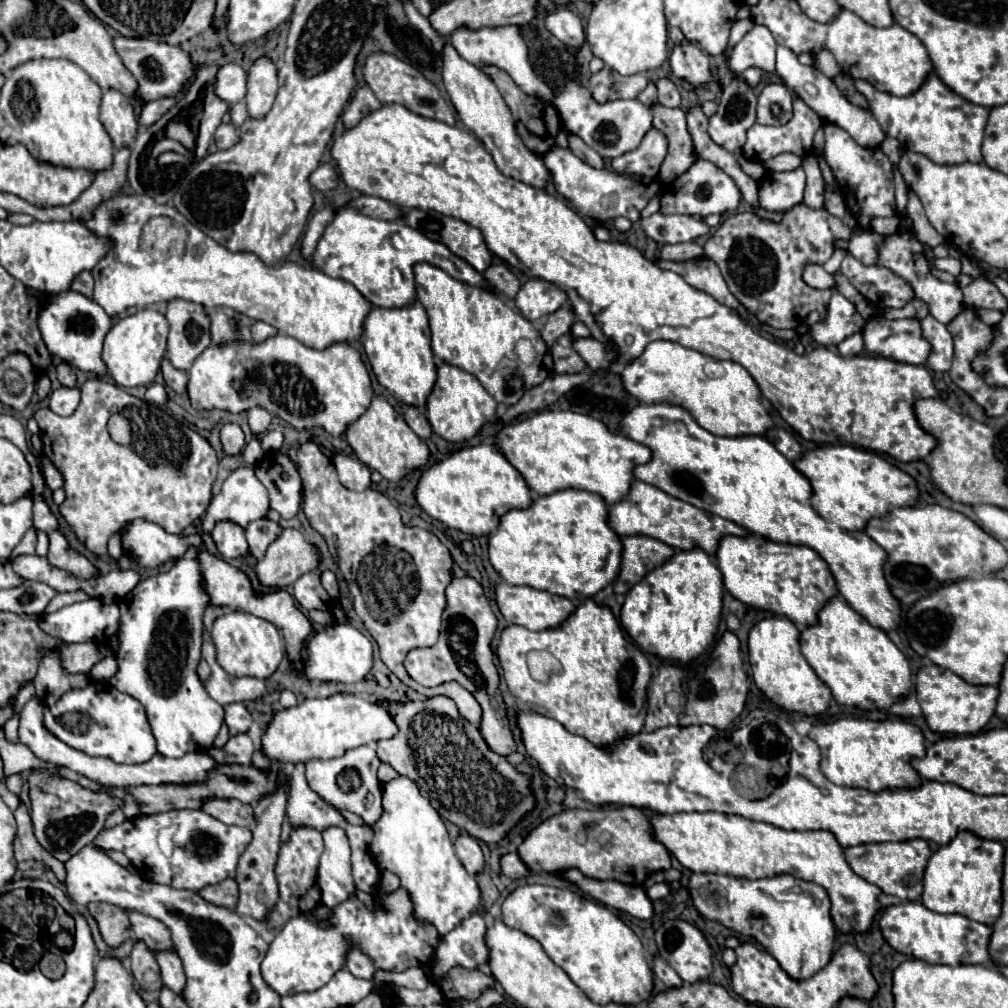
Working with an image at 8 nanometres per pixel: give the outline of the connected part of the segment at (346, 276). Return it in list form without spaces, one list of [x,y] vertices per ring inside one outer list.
[[[343,206],[337,210],[335,220],[325,228],[313,252],[315,268],[319,268],[331,278],[339,278],[353,284],[365,296],[365,300],[381,308],[401,308],[415,300],[413,266],[417,262],[433,264],[461,282],[487,288],[483,276],[473,270],[465,260],[455,256],[445,244],[429,240],[421,232],[409,228],[405,222],[377,220],[365,216],[353,206]]]

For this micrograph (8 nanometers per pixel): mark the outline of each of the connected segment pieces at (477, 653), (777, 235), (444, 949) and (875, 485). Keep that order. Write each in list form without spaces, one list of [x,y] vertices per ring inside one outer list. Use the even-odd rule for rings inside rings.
[[[473,576],[453,578],[447,586],[447,608],[443,610],[443,624],[441,634],[435,646],[431,648],[415,648],[405,658],[405,668],[409,676],[419,682],[421,686],[439,686],[443,682],[457,680],[463,688],[467,688],[483,708],[481,720],[481,734],[489,748],[501,756],[507,756],[517,750],[513,740],[503,698],[499,692],[499,672],[493,664],[491,652],[491,638],[497,630],[497,618],[483,594],[481,584]]]
[[[797,204],[789,212],[783,214],[781,224],[773,224],[769,220],[763,220],[753,212],[735,214],[735,216],[721,222],[719,230],[705,242],[703,248],[705,248],[705,256],[711,258],[719,266],[719,270],[721,270],[729,290],[735,294],[735,298],[749,312],[753,312],[761,324],[767,324],[771,328],[793,328],[795,330],[797,326],[803,324],[803,320],[807,318],[809,312],[817,310],[817,312],[825,314],[831,292],[833,292],[833,290],[809,288],[801,280],[803,264],[807,264],[807,262],[823,264],[833,254],[833,240],[837,240],[837,238],[849,240],[851,236],[853,236],[853,230],[841,218],[829,214],[825,208],[813,210],[805,204]]]
[[[473,914],[457,928],[445,934],[435,950],[431,974],[439,982],[455,966],[477,970],[489,962],[489,946],[485,944],[487,924],[483,916]]]
[[[829,444],[801,454],[793,466],[811,482],[811,506],[815,512],[843,530],[863,530],[867,520],[893,508],[913,506],[919,490],[915,480],[875,452],[847,444]]]

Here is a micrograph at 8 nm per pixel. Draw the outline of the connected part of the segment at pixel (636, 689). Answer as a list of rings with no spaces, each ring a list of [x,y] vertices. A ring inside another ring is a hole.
[[[591,598],[579,604],[577,610],[567,620],[563,620],[557,628],[533,632],[523,626],[507,626],[501,634],[497,656],[503,668],[503,678],[513,696],[523,700],[529,706],[529,710],[535,710],[543,716],[561,722],[569,732],[587,738],[595,746],[611,746],[615,740],[629,734],[637,734],[643,728],[645,712],[647,712],[647,684],[651,680],[649,660],[645,658],[641,648],[637,648],[623,636],[623,630],[615,620],[613,612],[607,606],[595,604]],[[531,650],[553,652],[553,656],[559,658],[563,666],[561,674],[551,674],[547,682],[533,680],[525,662],[525,656]]]

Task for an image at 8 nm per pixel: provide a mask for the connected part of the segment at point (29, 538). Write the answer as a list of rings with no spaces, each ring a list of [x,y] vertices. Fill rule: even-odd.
[[[29,532],[29,534],[25,534],[23,536],[23,540],[13,548],[13,552],[11,552],[11,558],[17,558],[17,556],[23,556],[23,554],[33,554],[35,552],[35,536],[33,536],[33,532]]]

